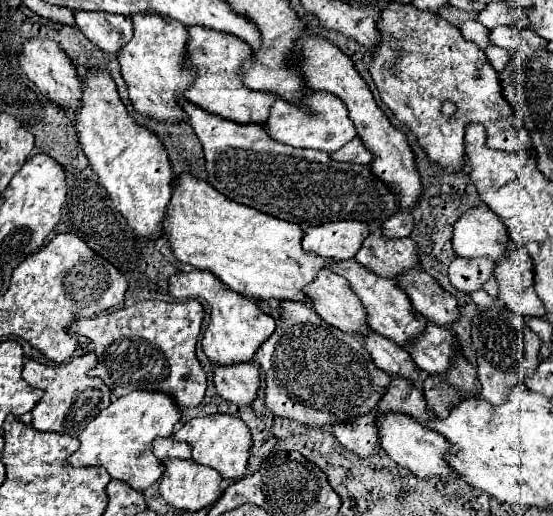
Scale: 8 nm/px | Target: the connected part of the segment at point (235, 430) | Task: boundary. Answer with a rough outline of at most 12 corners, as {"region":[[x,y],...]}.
{"region":[[223,413],[187,421],[173,437],[195,463],[237,481],[251,433]]}

